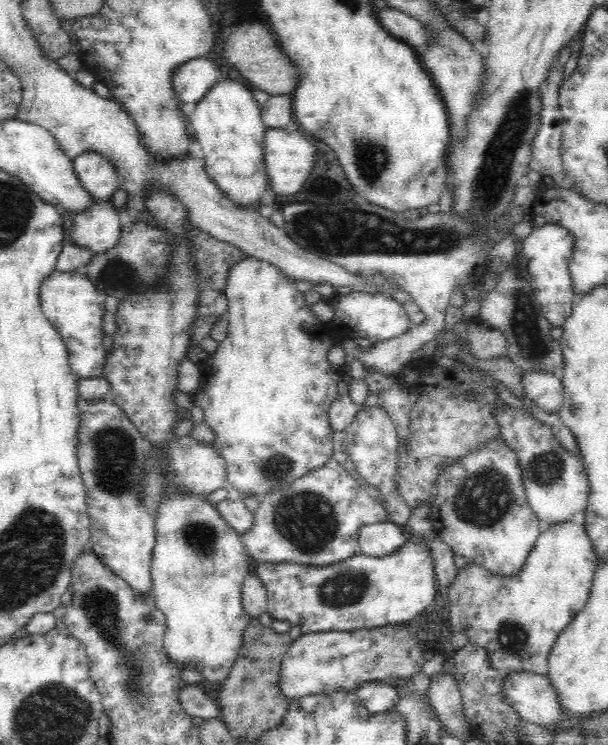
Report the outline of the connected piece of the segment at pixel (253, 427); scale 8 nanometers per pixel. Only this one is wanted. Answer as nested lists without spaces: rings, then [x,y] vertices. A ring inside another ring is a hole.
[[[242,255],[231,267],[227,276],[225,295],[228,303],[227,317],[229,329],[226,338],[219,342],[216,351],[210,355],[201,367],[201,380],[197,388],[196,404],[204,411],[204,424],[210,426],[216,439],[211,444],[226,462],[227,482],[238,492],[257,496],[260,502],[270,491],[279,491],[284,487],[302,479],[302,476],[322,468],[326,462],[333,458],[333,430],[329,421],[330,404],[334,402],[338,394],[338,380],[340,376],[334,366],[328,361],[328,344],[322,341],[322,333],[325,323],[316,318],[310,311],[310,306],[304,301],[303,293],[298,292],[292,280],[282,273],[276,265],[270,261],[258,259],[258,257]]]

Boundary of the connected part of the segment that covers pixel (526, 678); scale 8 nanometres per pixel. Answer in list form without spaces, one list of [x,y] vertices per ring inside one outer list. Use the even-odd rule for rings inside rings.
[[[511,672],[503,678],[503,699],[516,711],[520,720],[546,727],[567,720],[557,692],[547,675]]]

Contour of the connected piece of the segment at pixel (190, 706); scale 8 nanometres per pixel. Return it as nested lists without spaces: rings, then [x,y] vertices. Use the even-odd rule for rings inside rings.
[[[202,684],[185,685],[178,692],[178,703],[185,714],[198,717],[204,721],[221,717],[221,708],[210,698],[209,689]]]

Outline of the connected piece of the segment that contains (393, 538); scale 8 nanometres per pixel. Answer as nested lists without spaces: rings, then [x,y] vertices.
[[[388,520],[362,526],[358,536],[358,553],[366,556],[390,556],[402,548],[407,531]]]

